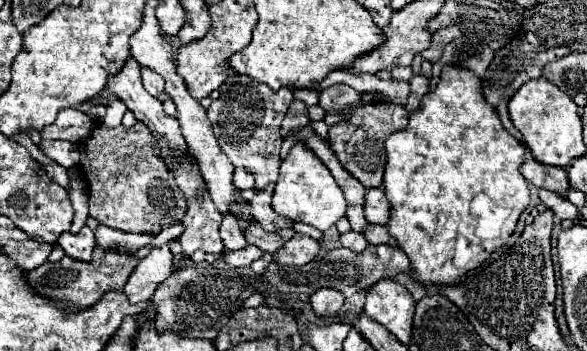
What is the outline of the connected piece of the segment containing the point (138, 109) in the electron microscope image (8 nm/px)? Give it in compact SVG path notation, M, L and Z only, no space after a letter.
M129 57L127 63L123 65L123 69L121 69L115 77L109 79L107 89L109 89L113 95L117 95L121 101L125 101L125 105L127 105L129 111L137 117L137 121L141 121L141 123L153 133L155 141L159 143L159 149L161 149L159 155L161 155L163 161L171 163L175 157L187 157L187 145L185 145L185 139L183 139L183 135L181 135L181 129L179 129L177 119L175 119L175 117L169 117L169 115L163 111L161 101L155 99L155 97L151 97L151 95L145 91L143 83L141 83L141 67L139 67L137 61L133 61L133 57Z

